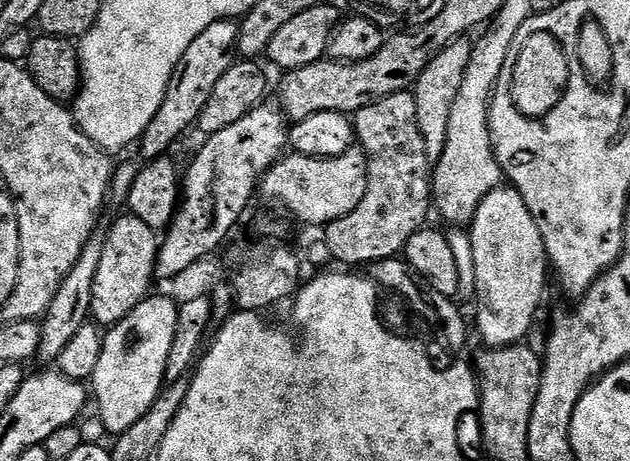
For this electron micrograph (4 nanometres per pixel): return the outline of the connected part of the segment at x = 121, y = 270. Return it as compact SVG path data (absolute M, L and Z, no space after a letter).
M123 214L102 240L100 266L96 266L94 285L90 295L89 319L109 330L119 324L151 291L150 282L156 278L156 263L160 240L155 229L144 226L135 216Z

